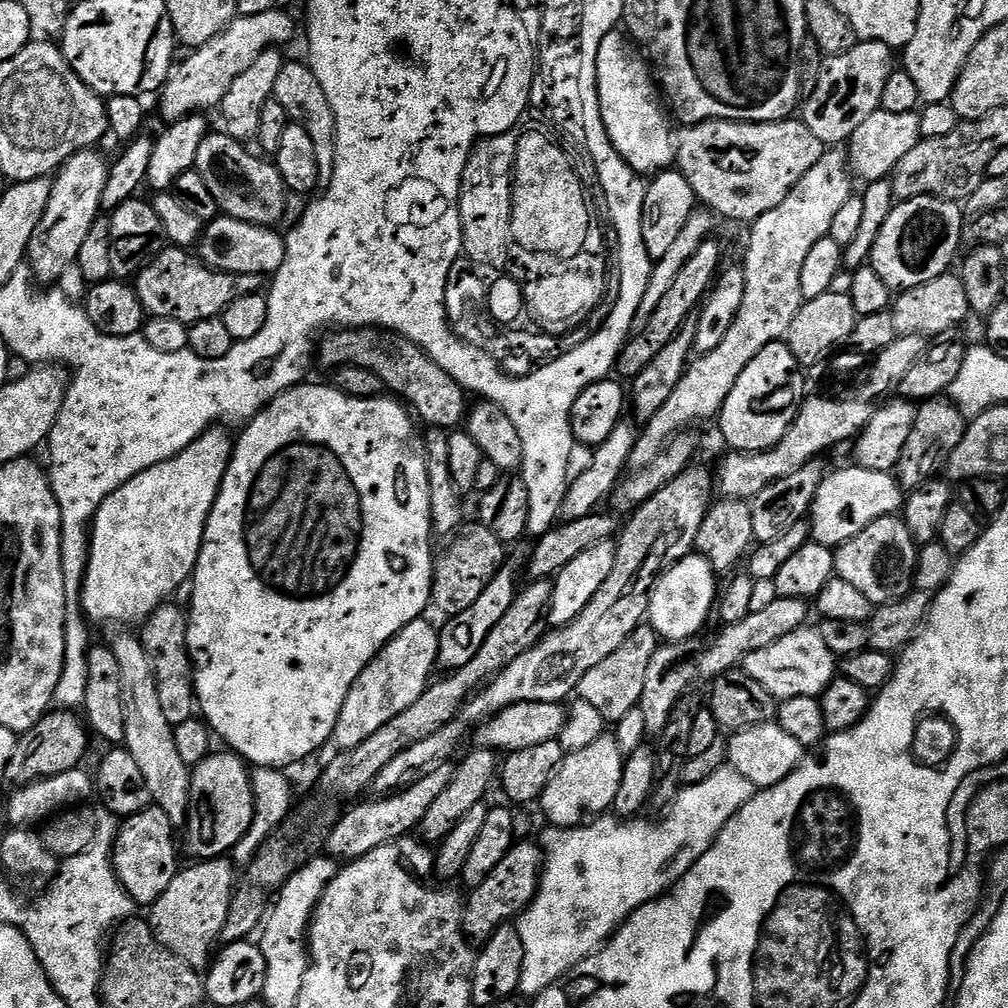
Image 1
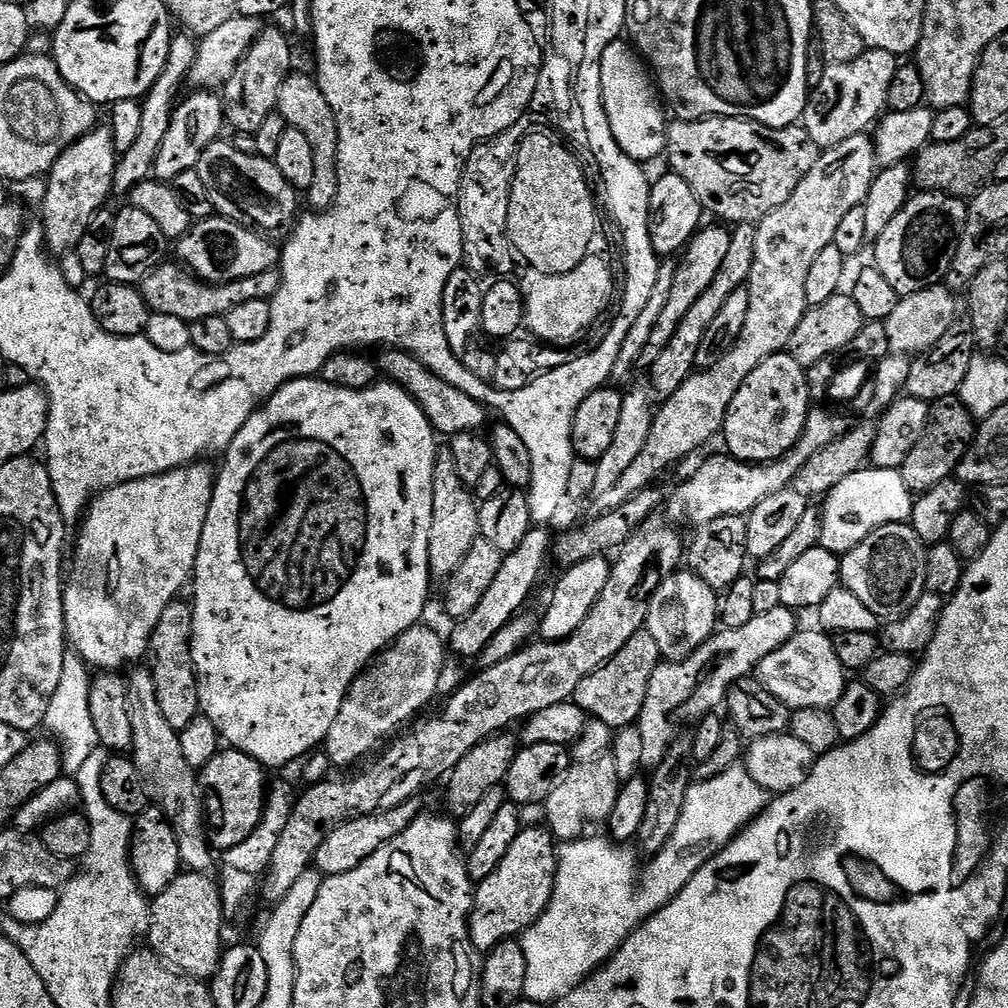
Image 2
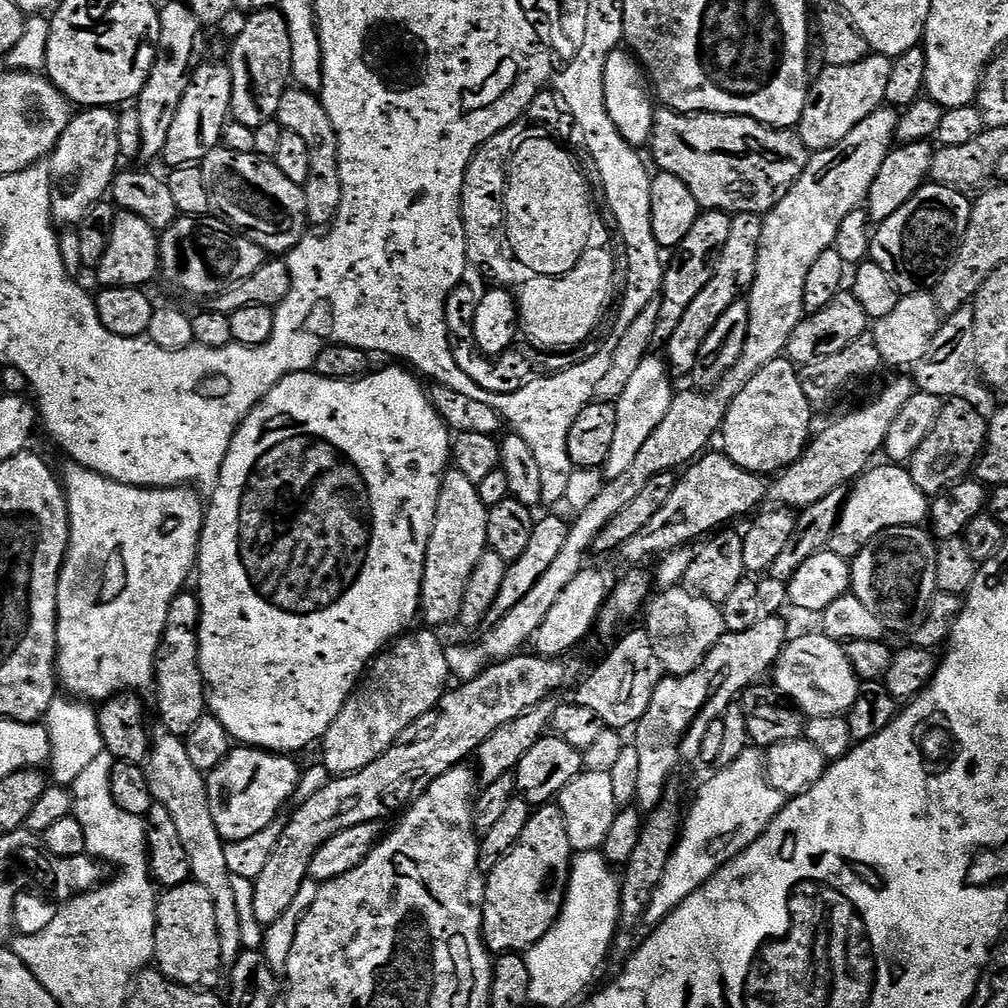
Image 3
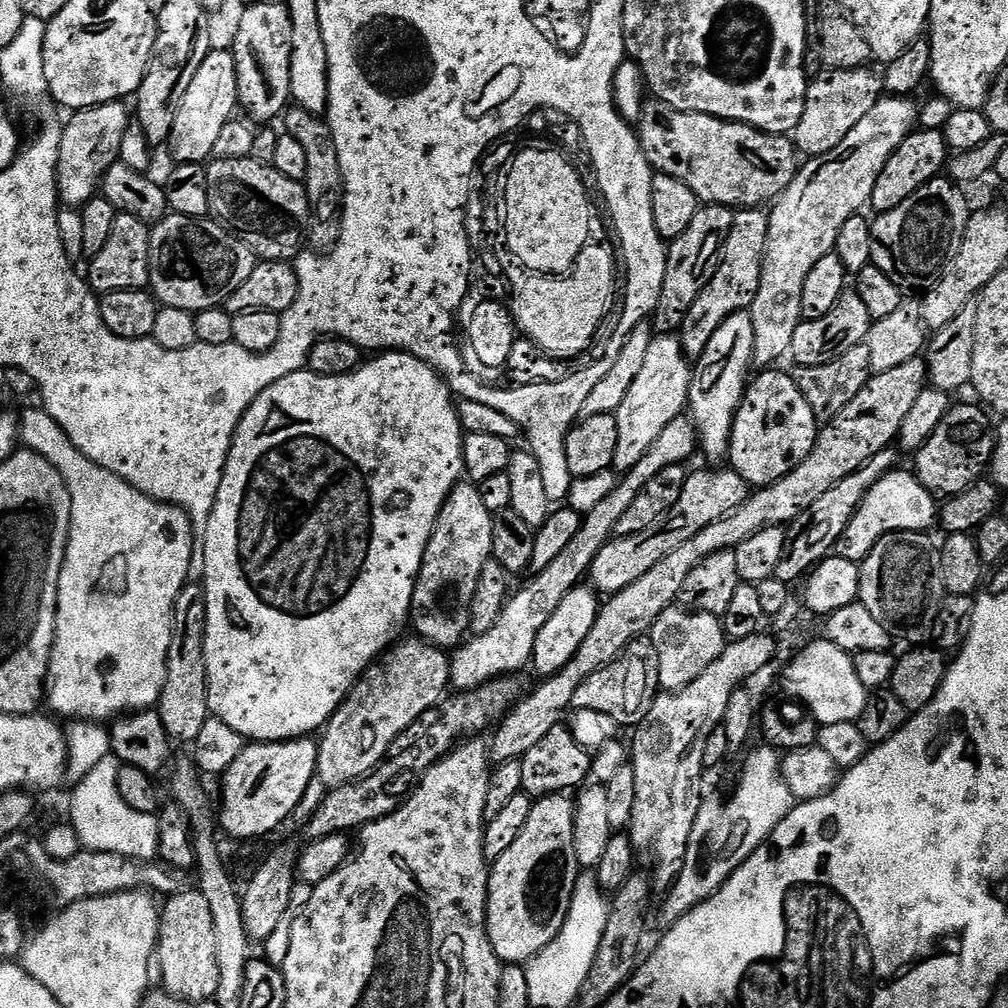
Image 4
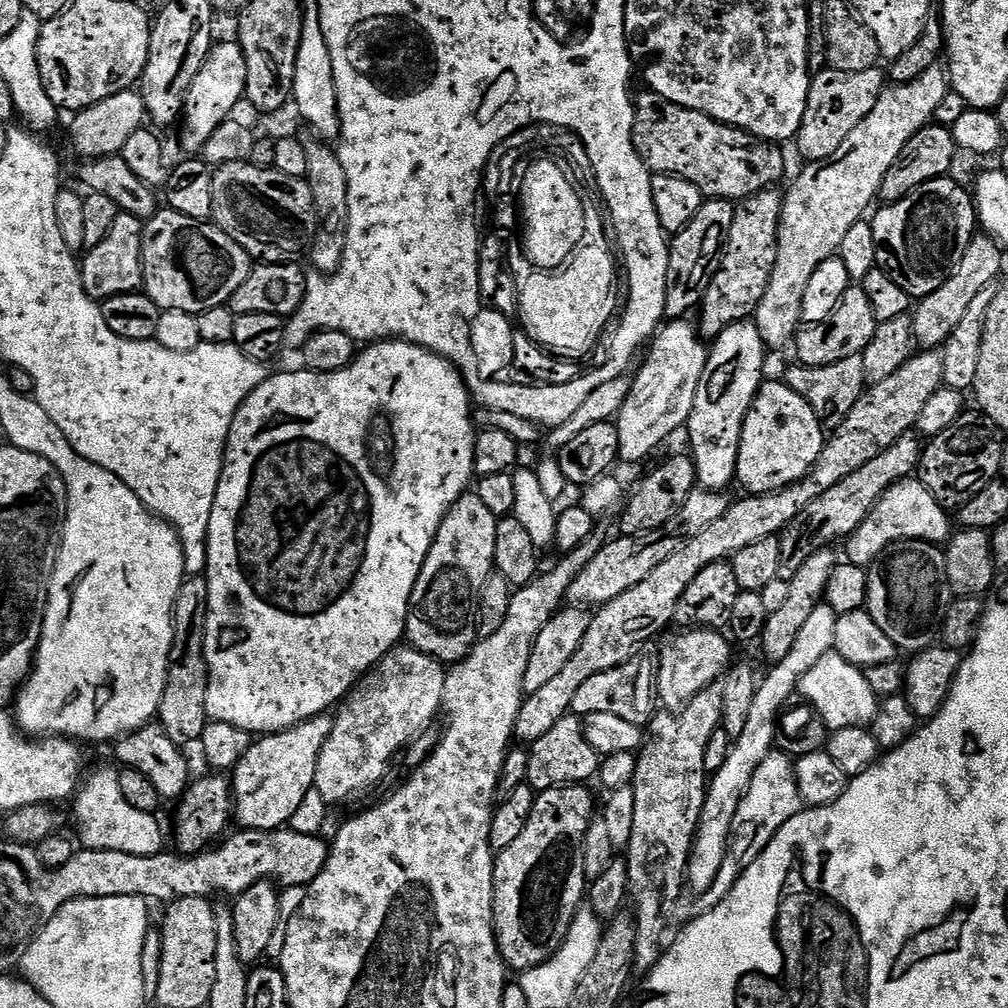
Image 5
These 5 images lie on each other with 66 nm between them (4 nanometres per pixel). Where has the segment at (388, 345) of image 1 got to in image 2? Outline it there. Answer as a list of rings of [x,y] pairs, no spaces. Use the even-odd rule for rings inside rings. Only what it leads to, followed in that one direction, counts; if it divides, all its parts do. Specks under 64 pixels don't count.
[[[388,350],[385,353],[384,357],[379,357],[379,371],[383,375],[385,372],[388,375],[385,377],[391,383],[406,389],[416,399],[418,406],[422,406],[430,426],[437,434],[441,437],[451,438],[467,432],[480,432],[483,429],[482,426],[487,422],[488,415],[490,415],[489,409],[485,405],[478,403],[474,398],[470,398],[470,394],[462,394],[462,390],[450,386],[450,382],[438,378],[438,374],[431,372],[421,360],[414,358],[410,353],[399,350]]]

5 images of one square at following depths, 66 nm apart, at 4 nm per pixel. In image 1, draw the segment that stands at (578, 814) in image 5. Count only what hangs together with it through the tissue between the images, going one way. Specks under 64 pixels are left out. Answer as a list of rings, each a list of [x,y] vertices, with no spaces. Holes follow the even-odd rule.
[[[517,842],[512,849],[494,866],[490,878],[482,886],[471,889],[464,905],[464,934],[469,944],[483,946],[502,925],[515,921],[532,904],[540,889],[540,873],[544,870],[544,853],[541,845]]]

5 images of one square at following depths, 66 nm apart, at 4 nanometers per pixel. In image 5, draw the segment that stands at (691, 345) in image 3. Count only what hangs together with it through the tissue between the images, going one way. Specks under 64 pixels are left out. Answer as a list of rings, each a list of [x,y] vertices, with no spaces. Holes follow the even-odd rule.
[[[775,187],[764,188],[736,204],[720,269],[714,274],[704,299],[698,305],[698,332],[705,341],[715,340],[722,330],[726,330],[726,326],[749,319],[755,313],[758,302],[762,302],[762,294],[766,294],[770,286],[770,276],[774,274],[774,262],[778,258],[778,230],[784,205],[783,195],[776,191]]]

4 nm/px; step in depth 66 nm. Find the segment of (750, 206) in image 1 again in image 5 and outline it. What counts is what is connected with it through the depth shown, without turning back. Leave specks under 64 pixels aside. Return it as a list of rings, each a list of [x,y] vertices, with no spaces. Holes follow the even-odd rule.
[[[644,90],[639,96],[640,93],[634,100],[636,121],[632,131],[632,141],[638,154],[644,159],[644,165],[653,173],[686,178],[686,182],[694,182],[694,186],[702,190],[704,197],[733,202],[758,194],[764,188],[779,185],[779,180],[784,176],[784,156],[776,149],[779,147],[775,143],[757,140],[740,128],[720,124],[706,114],[678,106],[651,90]]]

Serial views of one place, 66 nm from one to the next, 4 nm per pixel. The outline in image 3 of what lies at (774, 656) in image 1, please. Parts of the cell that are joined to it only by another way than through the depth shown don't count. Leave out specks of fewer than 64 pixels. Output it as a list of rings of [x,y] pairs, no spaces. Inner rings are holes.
[[[813,630],[809,636],[800,636],[797,640],[796,637],[789,639],[782,654],[776,659],[775,676],[776,691],[808,718],[847,713],[848,709],[854,706],[854,698],[858,698],[861,685],[846,658],[844,644],[839,640],[831,640],[819,630]]]

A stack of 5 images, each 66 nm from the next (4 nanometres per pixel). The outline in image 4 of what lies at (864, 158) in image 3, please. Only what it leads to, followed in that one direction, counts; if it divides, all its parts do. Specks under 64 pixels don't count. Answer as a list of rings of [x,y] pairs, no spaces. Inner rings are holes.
[[[885,95],[834,150],[811,157],[808,165],[797,171],[788,189],[771,205],[762,282],[750,309],[754,322],[752,363],[757,369],[771,369],[791,353],[794,330],[798,330],[804,319],[802,286],[806,286],[806,278],[815,264],[833,255],[838,230],[842,230],[846,218],[857,215],[863,209],[860,207],[871,201],[874,182],[878,182],[882,166],[886,166],[890,154],[894,154],[917,127],[916,102],[906,96]],[[680,415],[664,430],[652,446],[638,459],[637,464],[619,477],[614,490],[606,495],[606,498],[598,502],[589,512],[583,513],[578,534],[574,534],[570,546],[546,566],[546,570],[535,573],[525,588],[515,589],[514,594],[509,595],[504,603],[502,614],[498,614],[498,622],[486,634],[472,636],[467,642],[461,643],[450,656],[450,684],[453,689],[462,692],[471,692],[474,688],[481,688],[492,680],[509,674],[517,674],[532,663],[534,654],[534,642],[538,642],[538,630],[550,622],[550,614],[558,610],[562,598],[570,594],[587,577],[598,550],[606,546],[608,541],[616,536],[616,527],[621,520],[622,514],[638,498],[638,494],[650,482],[650,478],[658,478],[666,466],[684,464],[692,455],[697,455],[698,437],[696,425],[687,415]]]

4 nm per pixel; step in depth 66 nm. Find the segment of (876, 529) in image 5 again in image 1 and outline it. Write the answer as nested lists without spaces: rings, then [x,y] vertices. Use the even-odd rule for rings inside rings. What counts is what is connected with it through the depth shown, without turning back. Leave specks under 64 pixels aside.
[[[859,466],[852,468],[840,468],[837,472],[829,471],[824,481],[818,486],[818,494],[812,503],[810,513],[810,536],[815,543],[830,549],[837,549],[850,538],[862,534],[870,522],[874,522],[883,516],[895,516],[902,508],[902,489],[897,477],[892,472],[875,472]]]

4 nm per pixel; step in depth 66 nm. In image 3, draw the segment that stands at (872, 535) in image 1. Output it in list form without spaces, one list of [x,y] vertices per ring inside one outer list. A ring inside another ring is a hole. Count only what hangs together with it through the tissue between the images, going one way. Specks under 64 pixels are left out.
[[[909,526],[906,528],[888,528],[880,536],[875,536],[850,561],[852,565],[852,591],[851,595],[862,598],[862,602],[873,614],[882,618],[885,629],[889,633],[904,632],[911,633],[913,628],[923,624],[926,614],[930,610],[930,602],[938,591],[938,554],[937,541],[931,531],[920,526]]]

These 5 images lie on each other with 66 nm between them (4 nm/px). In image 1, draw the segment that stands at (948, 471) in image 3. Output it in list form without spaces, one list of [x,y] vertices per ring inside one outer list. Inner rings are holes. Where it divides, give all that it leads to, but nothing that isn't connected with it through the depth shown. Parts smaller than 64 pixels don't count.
[[[947,395],[919,401],[914,430],[910,430],[910,438],[906,441],[906,446],[902,446],[902,458],[898,458],[894,469],[901,489],[917,489],[939,477],[945,471],[950,454],[954,454],[954,446],[962,442],[965,427],[966,417]]]

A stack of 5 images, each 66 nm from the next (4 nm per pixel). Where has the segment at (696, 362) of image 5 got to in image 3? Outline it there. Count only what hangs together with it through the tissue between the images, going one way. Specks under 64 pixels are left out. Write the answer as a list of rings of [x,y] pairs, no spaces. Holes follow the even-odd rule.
[[[649,354],[638,366],[637,372],[630,378],[629,385],[615,401],[617,413],[617,429],[614,430],[613,445],[610,446],[610,455],[603,466],[604,477],[607,481],[618,478],[623,472],[630,470],[643,443],[650,434],[658,428],[666,416],[675,396],[675,387],[672,388],[672,374],[667,363],[660,357]]]

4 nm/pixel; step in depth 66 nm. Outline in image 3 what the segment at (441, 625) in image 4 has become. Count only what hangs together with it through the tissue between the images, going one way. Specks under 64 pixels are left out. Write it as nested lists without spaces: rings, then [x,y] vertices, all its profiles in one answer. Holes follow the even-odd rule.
[[[455,466],[449,467],[444,473],[440,493],[438,494],[438,506],[434,514],[434,526],[426,546],[426,558],[424,559],[424,573],[422,574],[422,590],[420,591],[420,612],[425,625],[440,630],[443,624],[456,624],[460,619],[462,602],[466,594],[466,582],[470,582],[470,574],[474,574],[474,566],[482,558],[488,547],[488,510],[482,506],[482,498],[478,498],[478,490],[474,482],[469,482],[462,475],[462,470]]]

